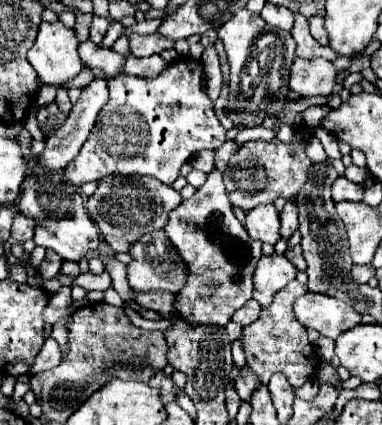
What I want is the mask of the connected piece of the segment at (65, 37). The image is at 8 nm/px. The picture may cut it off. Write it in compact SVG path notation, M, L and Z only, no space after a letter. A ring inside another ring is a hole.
M59 20L39 24L39 32L33 48L27 52L27 60L43 84L55 86L63 86L83 68L83 62L77 54L75 32Z

